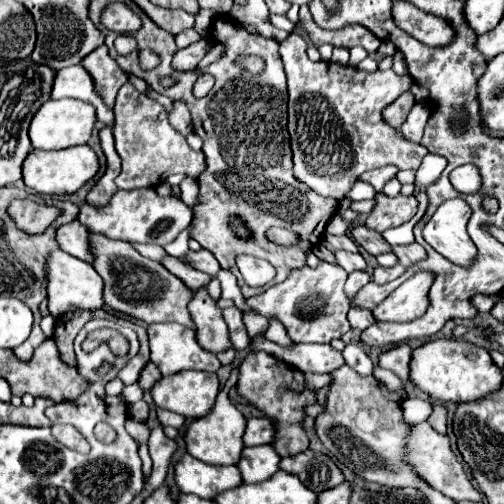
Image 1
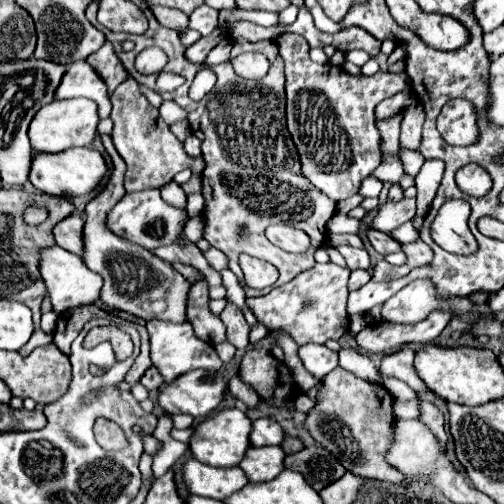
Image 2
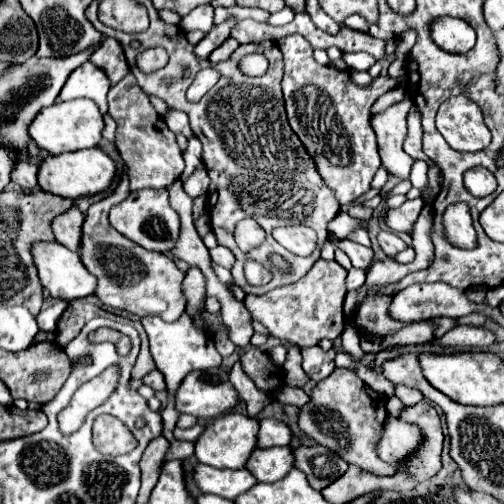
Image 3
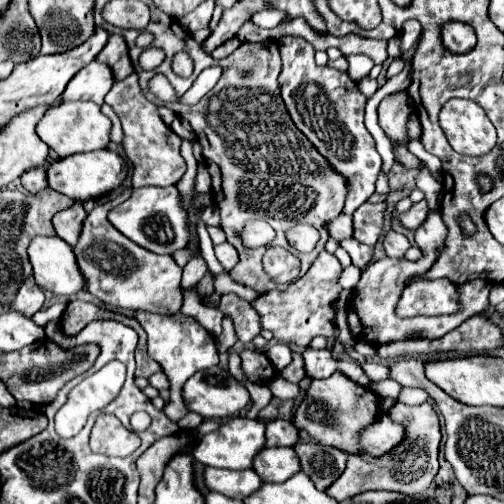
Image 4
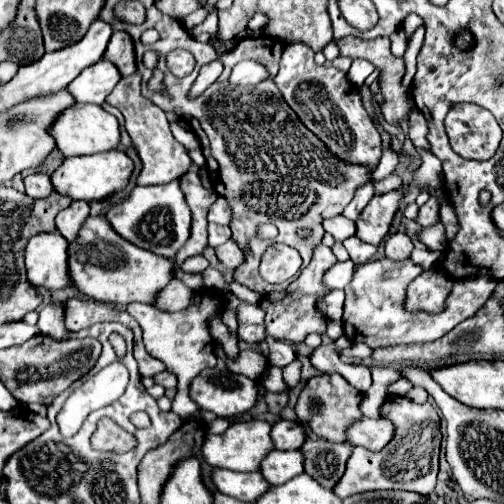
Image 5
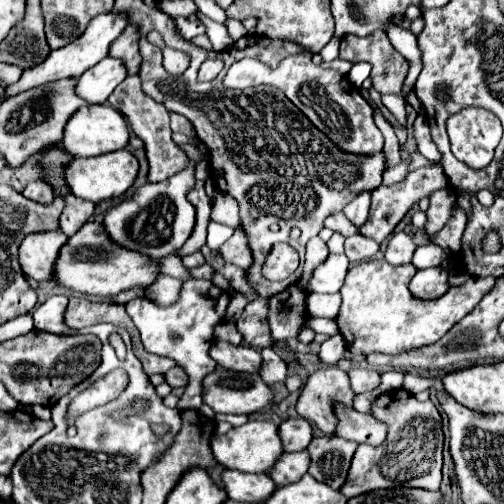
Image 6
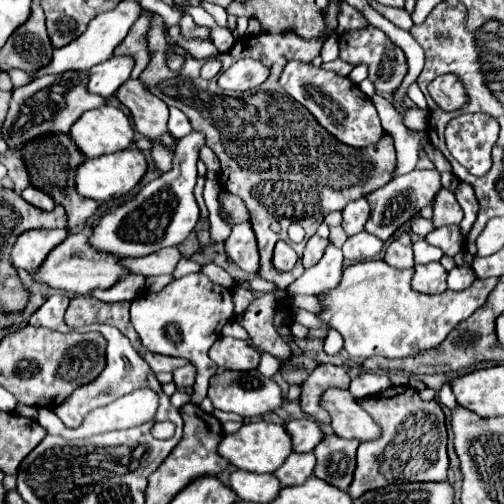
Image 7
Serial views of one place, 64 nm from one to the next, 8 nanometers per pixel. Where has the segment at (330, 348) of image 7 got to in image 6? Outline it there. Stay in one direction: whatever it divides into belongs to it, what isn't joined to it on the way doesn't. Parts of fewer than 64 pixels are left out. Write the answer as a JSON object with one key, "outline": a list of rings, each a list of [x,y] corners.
{"outline":[[[334,334],[330,336],[322,348],[320,348],[320,360],[322,362],[328,362],[328,364],[334,364],[336,360],[340,360],[344,356],[344,350],[346,350],[346,342],[340,334]]]}

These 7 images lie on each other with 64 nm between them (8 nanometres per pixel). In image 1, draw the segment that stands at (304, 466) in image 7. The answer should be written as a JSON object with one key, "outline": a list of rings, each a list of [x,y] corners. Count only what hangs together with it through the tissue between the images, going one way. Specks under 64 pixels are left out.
{"outline":[[[252,446],[242,450],[238,468],[242,472],[244,482],[258,484],[268,480],[280,470],[278,462],[280,462],[280,456],[272,446]]]}

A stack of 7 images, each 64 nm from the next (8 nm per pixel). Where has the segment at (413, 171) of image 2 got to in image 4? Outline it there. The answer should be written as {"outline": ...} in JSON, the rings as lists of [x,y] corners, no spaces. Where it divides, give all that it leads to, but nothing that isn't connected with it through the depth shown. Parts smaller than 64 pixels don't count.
{"outline":[[[426,168],[420,170],[418,178],[416,178],[416,186],[426,194],[426,200],[432,208],[440,208],[440,200],[442,200],[442,184],[436,182],[432,176],[428,176]]]}

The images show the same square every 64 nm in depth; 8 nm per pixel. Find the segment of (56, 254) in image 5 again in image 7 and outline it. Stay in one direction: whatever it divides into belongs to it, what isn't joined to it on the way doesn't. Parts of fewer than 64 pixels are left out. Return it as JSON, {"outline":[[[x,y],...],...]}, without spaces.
{"outline":[[[36,228],[22,232],[10,250],[14,266],[24,270],[36,270],[48,256],[48,252],[66,238],[66,230]]]}

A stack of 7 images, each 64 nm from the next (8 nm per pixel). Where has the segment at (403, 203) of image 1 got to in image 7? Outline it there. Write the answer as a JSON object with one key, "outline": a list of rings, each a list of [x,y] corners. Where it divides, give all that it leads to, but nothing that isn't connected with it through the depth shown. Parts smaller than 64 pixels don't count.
{"outline":[[[440,190],[436,200],[434,200],[434,226],[446,226],[446,224],[460,224],[464,218],[462,208],[458,204],[458,200],[454,198],[454,194],[450,190]]]}

